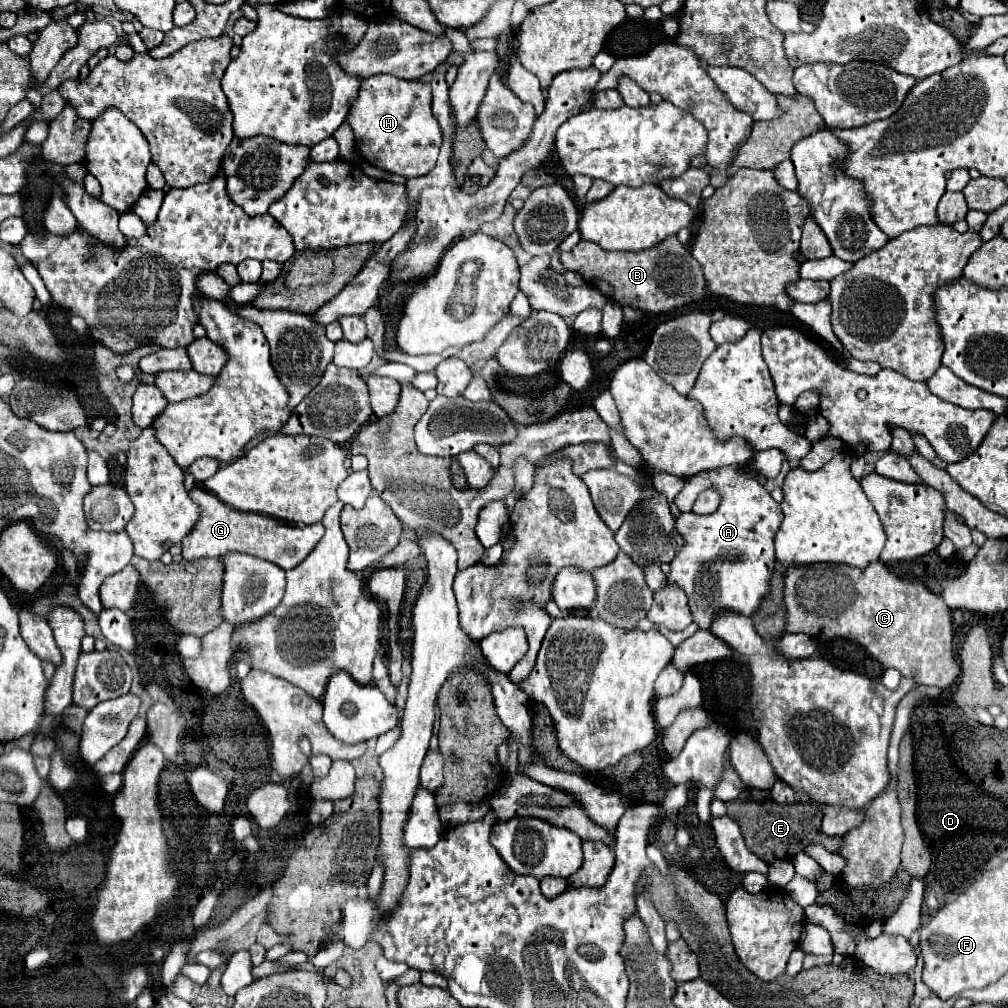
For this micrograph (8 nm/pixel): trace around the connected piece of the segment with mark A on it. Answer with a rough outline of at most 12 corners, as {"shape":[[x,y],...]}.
{"shape":[[785,453],[713,471],[721,505],[679,513],[669,583],[693,623],[753,617],[769,595],[783,515],[757,483]]}

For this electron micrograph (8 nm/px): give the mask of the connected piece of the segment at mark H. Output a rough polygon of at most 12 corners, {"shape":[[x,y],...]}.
{"shape":[[361,81],[347,115],[361,157],[407,179],[435,167],[431,87]]}

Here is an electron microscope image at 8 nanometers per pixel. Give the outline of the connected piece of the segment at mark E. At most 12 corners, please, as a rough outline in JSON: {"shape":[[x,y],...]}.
{"shape":[[745,789],[725,803],[765,863],[821,845],[821,809]]}

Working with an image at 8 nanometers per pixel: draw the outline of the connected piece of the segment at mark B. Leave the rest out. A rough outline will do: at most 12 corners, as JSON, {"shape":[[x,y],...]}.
{"shape":[[673,235],[637,253],[579,241],[561,253],[609,301],[667,313],[705,297]]}

